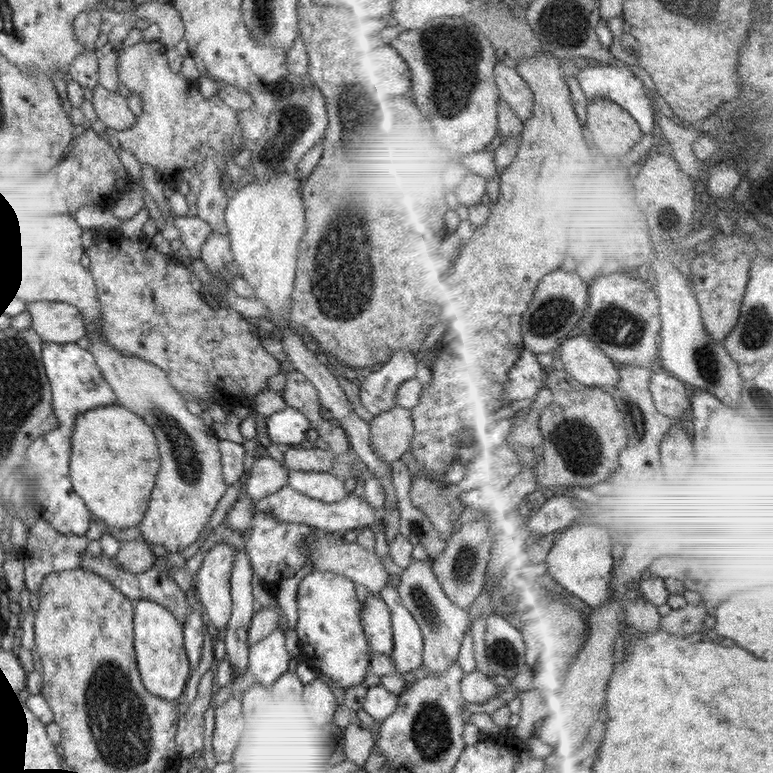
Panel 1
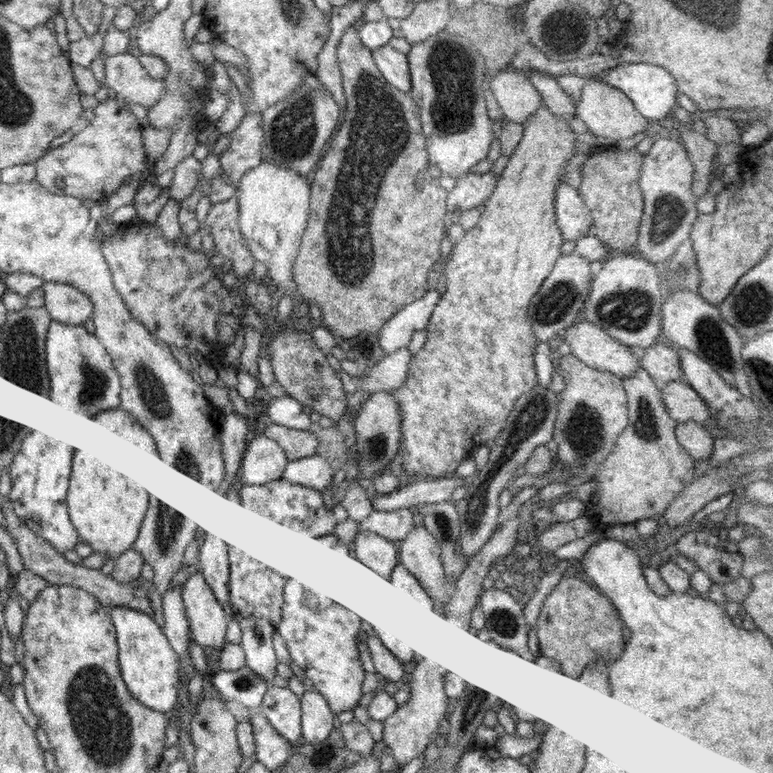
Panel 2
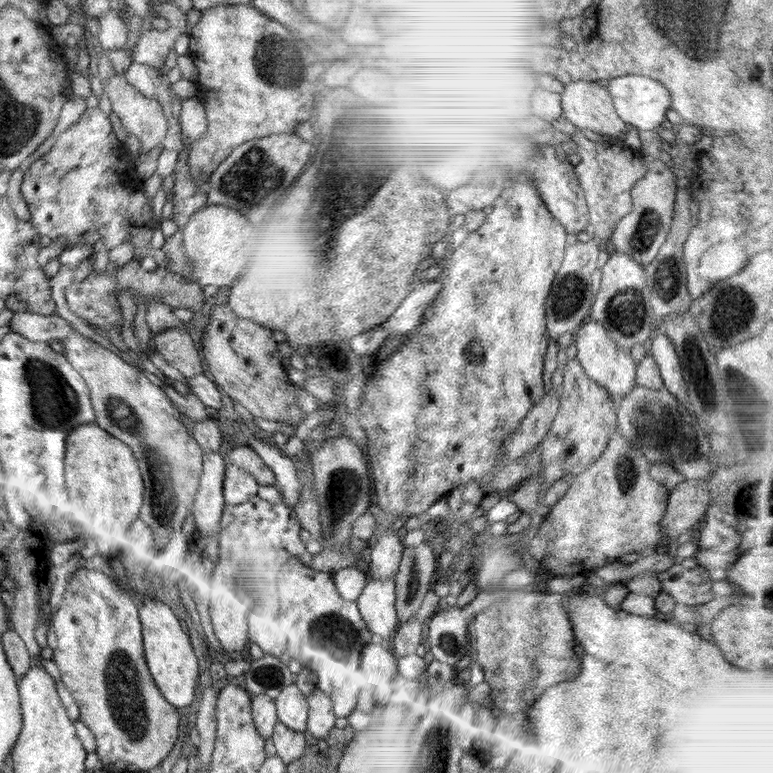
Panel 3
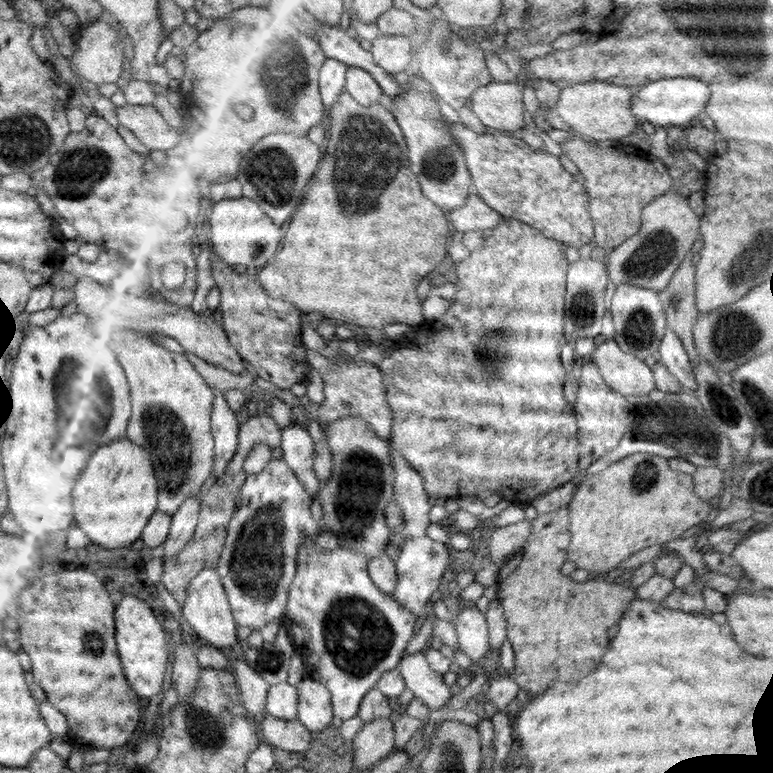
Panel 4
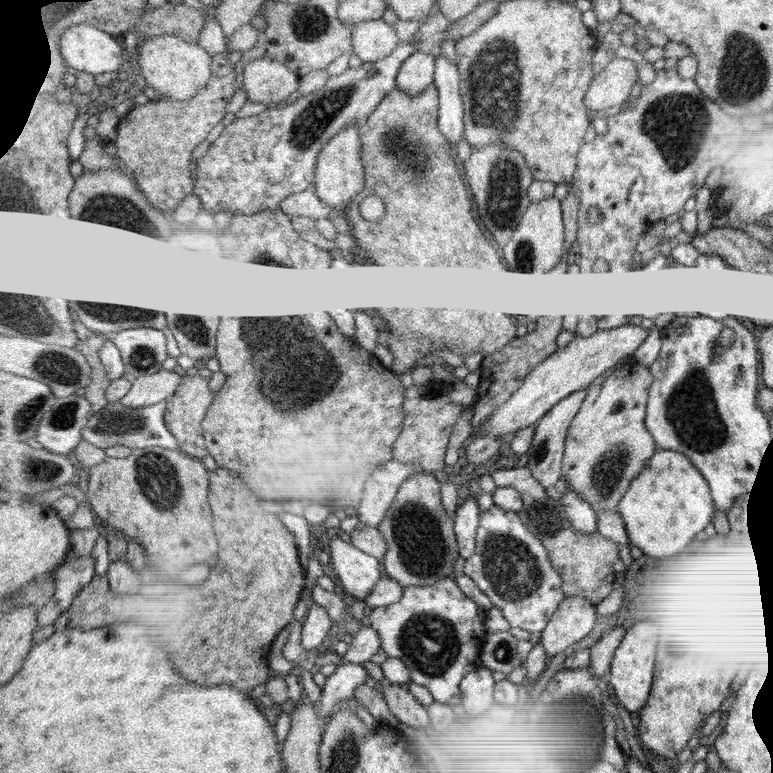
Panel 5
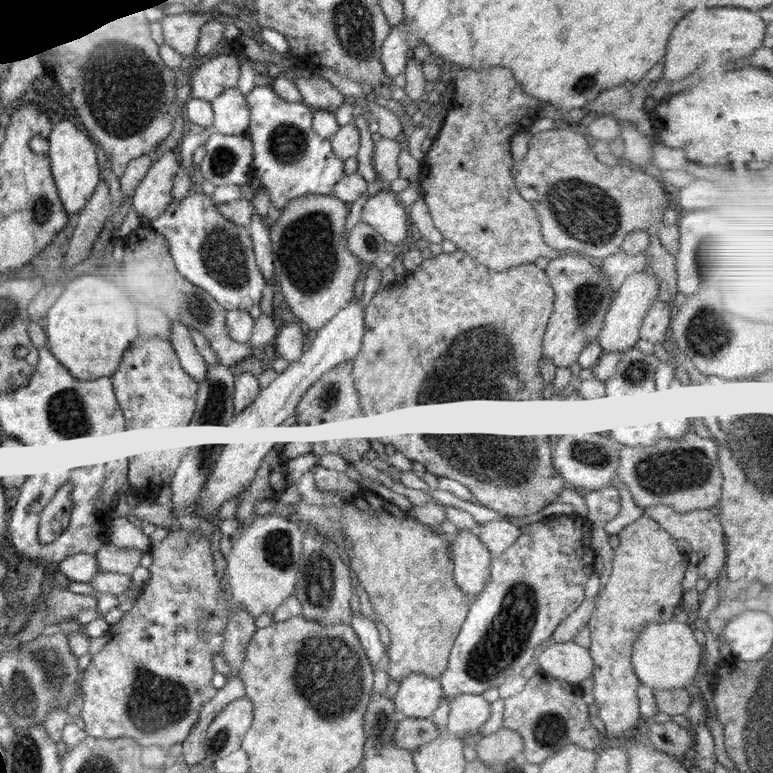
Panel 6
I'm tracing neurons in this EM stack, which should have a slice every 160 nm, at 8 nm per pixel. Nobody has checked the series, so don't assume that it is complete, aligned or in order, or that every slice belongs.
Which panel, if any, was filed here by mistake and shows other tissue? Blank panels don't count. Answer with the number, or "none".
none

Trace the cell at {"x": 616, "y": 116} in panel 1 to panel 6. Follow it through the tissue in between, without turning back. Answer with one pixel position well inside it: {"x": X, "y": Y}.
{"x": 667, "y": 655}

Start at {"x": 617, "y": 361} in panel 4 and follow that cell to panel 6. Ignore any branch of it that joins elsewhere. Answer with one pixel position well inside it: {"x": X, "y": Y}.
{"x": 621, "y": 327}

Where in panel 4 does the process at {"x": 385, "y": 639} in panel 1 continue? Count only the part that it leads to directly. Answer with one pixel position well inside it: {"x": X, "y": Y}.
{"x": 418, "y": 677}

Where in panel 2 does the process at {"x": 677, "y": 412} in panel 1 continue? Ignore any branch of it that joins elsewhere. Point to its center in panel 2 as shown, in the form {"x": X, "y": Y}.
{"x": 659, "y": 361}

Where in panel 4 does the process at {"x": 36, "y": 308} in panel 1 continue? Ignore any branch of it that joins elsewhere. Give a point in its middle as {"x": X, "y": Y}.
{"x": 202, "y": 336}

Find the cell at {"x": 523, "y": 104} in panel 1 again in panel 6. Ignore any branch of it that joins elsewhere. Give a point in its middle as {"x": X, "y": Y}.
{"x": 569, "y": 661}

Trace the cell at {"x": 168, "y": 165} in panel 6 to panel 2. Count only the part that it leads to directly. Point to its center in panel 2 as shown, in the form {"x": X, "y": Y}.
{"x": 208, "y": 623}

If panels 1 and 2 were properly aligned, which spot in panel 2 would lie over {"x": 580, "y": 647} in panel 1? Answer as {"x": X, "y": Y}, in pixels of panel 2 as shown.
{"x": 598, "y": 634}

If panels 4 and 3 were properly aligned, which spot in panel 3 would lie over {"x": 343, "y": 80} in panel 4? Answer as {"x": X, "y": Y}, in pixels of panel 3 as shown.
{"x": 342, "y": 84}

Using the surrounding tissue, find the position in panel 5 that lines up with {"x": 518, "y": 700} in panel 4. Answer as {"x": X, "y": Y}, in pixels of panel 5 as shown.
{"x": 258, "y": 708}

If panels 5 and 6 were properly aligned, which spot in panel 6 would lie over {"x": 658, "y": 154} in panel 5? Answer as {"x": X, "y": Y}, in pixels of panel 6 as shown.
{"x": 156, "y": 669}

